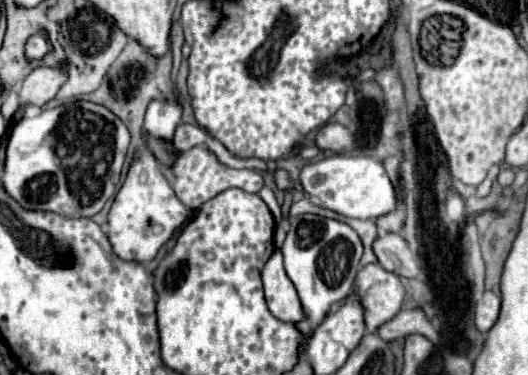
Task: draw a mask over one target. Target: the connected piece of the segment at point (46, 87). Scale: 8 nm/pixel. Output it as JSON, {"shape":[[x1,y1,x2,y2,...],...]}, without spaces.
{"shape":[[61,63,61,67,37,67,25,77,21,87,21,99,25,103,43,107,49,99,55,97,65,79,67,79,65,63]]}

